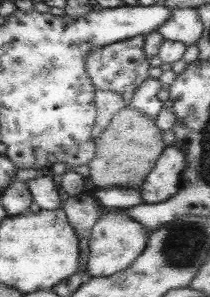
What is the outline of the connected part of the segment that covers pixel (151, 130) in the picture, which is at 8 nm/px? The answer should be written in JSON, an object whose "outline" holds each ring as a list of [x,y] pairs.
{"outline":[[[130,106],[124,107],[114,117],[109,128],[96,140],[96,158],[88,165],[91,187],[142,187],[167,148],[164,146],[164,132],[156,125],[156,119]]]}

